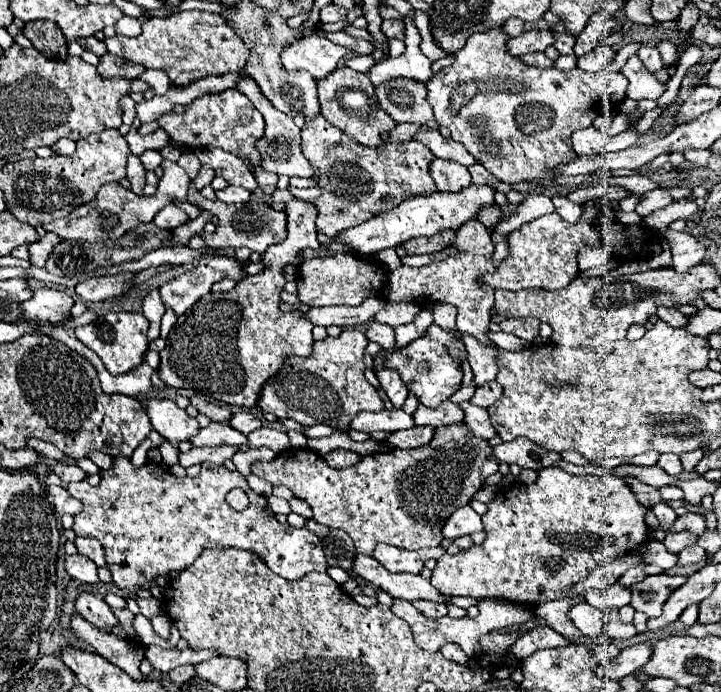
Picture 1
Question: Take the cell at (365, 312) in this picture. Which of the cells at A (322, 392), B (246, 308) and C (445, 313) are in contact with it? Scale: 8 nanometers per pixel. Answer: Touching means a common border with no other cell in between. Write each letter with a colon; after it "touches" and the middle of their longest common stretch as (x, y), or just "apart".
A: touches (350, 327)
B: touches (308, 319)
C: apart

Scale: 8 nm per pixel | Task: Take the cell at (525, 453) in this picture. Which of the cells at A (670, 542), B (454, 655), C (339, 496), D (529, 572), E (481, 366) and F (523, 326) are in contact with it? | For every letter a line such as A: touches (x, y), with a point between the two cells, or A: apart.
A: apart
B: apart
C: touches (494, 455)
D: touches (546, 466)
E: apart
F: apart

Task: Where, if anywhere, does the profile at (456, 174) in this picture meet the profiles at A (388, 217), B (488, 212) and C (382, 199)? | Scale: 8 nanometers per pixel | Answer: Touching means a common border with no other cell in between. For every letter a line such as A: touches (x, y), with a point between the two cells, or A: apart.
A: touches (454, 191)
B: apart
C: touches (431, 176)

